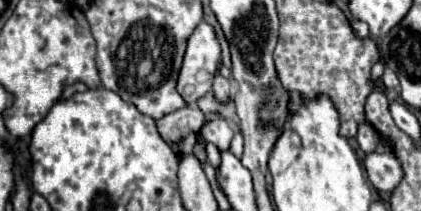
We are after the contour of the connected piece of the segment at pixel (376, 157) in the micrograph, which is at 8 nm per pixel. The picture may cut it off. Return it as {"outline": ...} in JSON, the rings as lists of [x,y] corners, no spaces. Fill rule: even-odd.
{"outline":[[[371,152],[365,156],[363,166],[367,170],[369,182],[383,192],[391,192],[403,178],[401,164],[393,152]]]}

